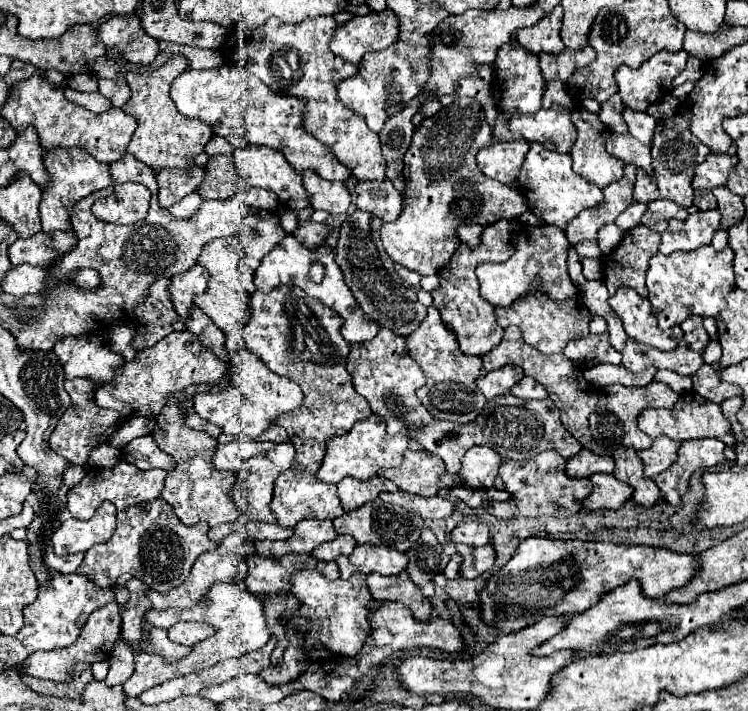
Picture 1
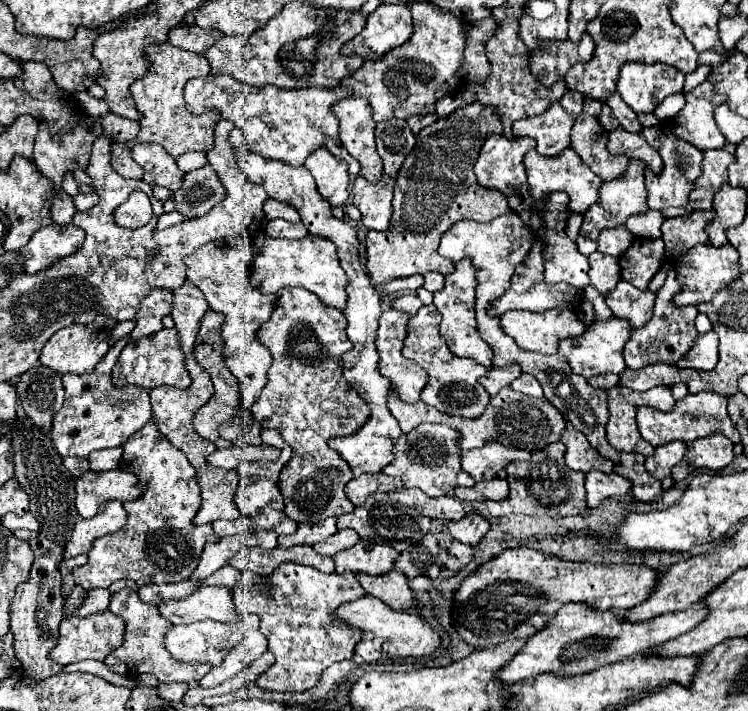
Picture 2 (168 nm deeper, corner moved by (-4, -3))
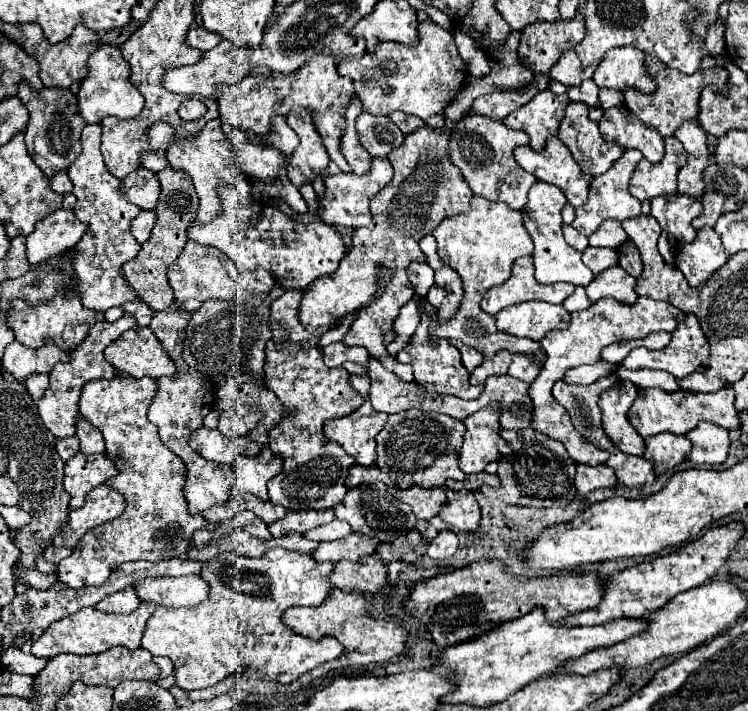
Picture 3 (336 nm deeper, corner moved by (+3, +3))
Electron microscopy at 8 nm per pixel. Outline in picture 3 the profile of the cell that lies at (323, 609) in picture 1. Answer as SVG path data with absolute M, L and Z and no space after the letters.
M272 548L260 558L244 558L240 554L220 554L204 566L204 574L200 574L210 584L208 602L188 610L188 608L156 608L154 614L146 622L146 630L142 636L142 648L150 650L156 656L166 656L174 662L176 684L182 690L208 688L216 682L224 680L228 674L234 674L240 664L246 664L246 676L260 680L276 680L280 684L290 684L298 680L302 674L320 666L322 662L334 660L344 654L344 646L332 638L324 636L322 640L310 640L300 636L292 628L282 622L284 610L292 606L320 606L332 596L334 584L330 582L334 564L332 562L316 562L308 554L290 552L284 548Z

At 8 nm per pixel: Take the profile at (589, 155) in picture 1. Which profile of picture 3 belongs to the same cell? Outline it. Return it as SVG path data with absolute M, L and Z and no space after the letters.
M582 102L568 104L558 136L568 146L582 170L592 176L606 172L624 154L622 146L608 144L602 138L598 124L588 118L588 106Z

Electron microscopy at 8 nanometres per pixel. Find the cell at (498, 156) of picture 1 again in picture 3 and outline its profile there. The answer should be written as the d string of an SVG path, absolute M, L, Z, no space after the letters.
M480 114L464 116L456 126L450 140L450 158L460 168L464 180L474 194L484 196L492 202L506 202L514 210L522 210L528 202L528 190L536 182L532 174L524 172L514 160L514 148L528 144L528 134L510 130L502 122L488 120Z

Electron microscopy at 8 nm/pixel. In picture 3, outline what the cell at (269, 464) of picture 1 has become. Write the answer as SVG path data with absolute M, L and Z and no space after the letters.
M264 446L260 450L258 456L248 458L248 456L238 456L232 464L234 474L236 474L236 482L232 486L230 496L238 498L242 494L254 494L260 500L268 500L268 490L266 490L266 482L270 478L274 478L276 474L280 474L282 470L282 462L278 456L272 454L272 450L268 446Z

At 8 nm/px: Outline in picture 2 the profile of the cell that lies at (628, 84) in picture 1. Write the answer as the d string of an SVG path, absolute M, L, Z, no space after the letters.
M627 62L619 70L617 92L637 114L653 112L667 96L681 92L685 74L669 64Z

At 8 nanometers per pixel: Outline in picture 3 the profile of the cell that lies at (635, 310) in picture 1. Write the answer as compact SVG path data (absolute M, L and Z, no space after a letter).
M612 266L612 268L604 270L604 274L594 278L588 284L586 292L588 292L592 302L598 302L600 298L610 296L610 298L614 298L622 304L632 306L638 300L638 294L636 294L634 286L636 286L636 280L628 272L624 272L620 266Z

